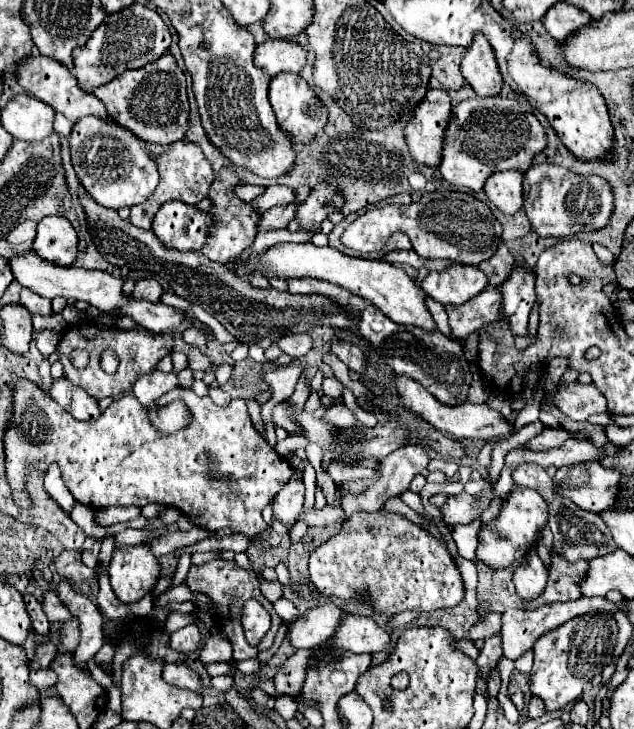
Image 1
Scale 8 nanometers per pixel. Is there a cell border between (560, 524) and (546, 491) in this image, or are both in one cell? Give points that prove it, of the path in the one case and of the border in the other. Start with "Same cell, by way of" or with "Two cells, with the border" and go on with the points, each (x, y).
Same cell, by way of (556, 508)

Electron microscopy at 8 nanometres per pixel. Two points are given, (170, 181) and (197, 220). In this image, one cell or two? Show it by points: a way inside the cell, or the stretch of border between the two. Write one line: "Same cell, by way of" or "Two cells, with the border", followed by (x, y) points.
Two cells, with the border (152, 230), (153, 219), (157, 211), (166, 202), (179, 200), (180, 202), (196, 205)

